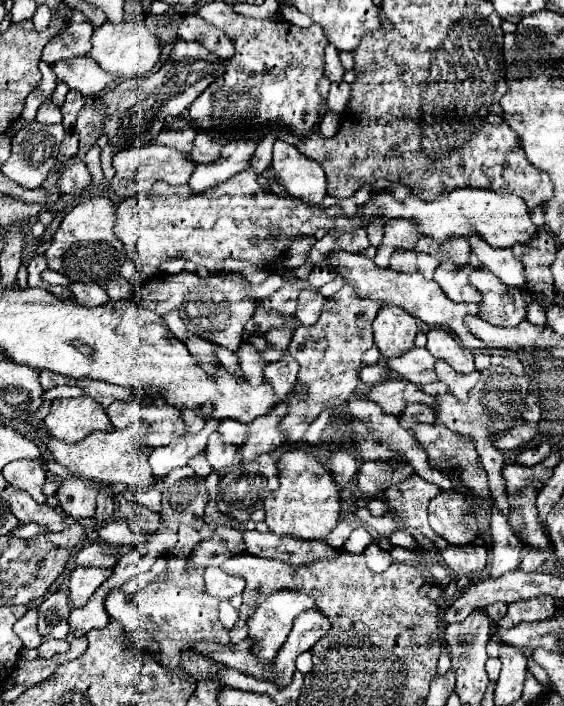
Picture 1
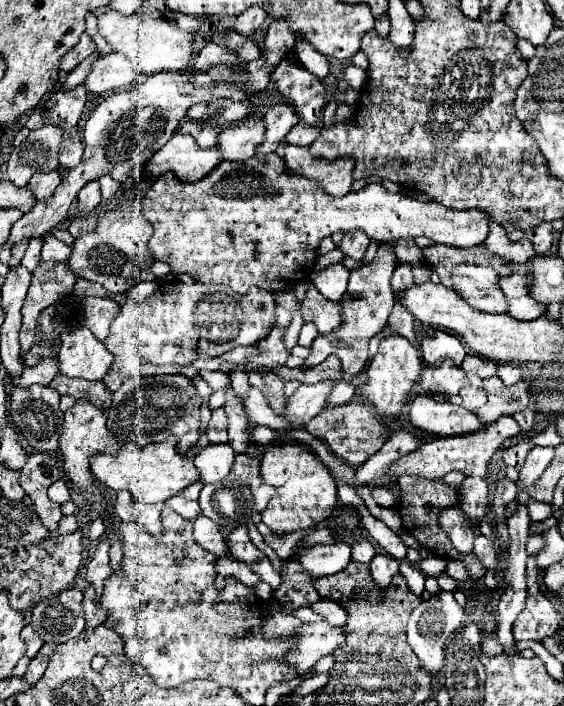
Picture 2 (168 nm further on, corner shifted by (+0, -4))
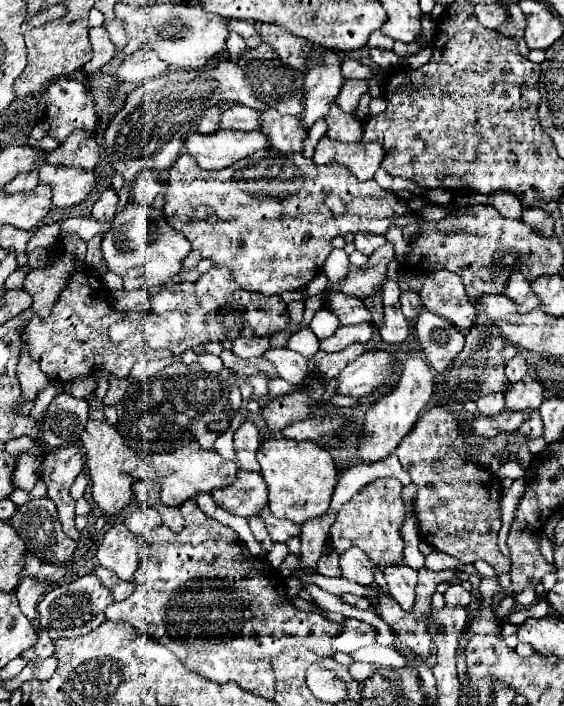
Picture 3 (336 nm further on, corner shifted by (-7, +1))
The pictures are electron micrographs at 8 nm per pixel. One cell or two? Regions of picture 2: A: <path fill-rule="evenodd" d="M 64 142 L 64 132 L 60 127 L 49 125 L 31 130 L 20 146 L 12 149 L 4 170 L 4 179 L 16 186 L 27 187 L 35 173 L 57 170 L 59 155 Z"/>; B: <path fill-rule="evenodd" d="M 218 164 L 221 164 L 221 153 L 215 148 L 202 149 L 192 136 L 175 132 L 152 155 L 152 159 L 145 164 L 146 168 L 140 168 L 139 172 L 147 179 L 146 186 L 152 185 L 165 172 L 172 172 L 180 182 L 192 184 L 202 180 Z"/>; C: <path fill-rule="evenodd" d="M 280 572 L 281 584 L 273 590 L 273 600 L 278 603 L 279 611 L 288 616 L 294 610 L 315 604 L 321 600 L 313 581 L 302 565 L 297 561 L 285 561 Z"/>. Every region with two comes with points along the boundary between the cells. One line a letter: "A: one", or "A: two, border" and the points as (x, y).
A: one
B: one
C: one

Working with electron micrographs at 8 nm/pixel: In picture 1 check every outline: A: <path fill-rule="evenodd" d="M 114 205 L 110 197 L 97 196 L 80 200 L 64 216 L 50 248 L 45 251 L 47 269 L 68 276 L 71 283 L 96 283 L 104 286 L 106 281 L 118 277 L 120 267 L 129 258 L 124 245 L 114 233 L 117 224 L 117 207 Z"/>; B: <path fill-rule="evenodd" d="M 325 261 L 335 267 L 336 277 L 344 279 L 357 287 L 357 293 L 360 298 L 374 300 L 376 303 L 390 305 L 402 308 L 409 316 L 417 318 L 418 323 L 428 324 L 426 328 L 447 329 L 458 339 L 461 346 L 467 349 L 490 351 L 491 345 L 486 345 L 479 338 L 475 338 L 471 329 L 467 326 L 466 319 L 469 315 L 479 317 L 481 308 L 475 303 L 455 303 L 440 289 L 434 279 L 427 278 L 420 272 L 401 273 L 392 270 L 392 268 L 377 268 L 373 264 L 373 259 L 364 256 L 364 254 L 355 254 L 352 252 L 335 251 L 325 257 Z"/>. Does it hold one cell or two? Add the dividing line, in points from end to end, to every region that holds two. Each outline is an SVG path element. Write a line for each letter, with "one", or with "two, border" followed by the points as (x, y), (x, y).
A: one
B: one

